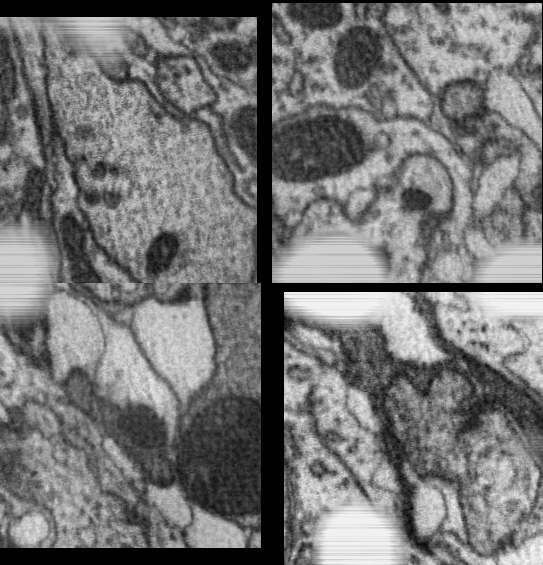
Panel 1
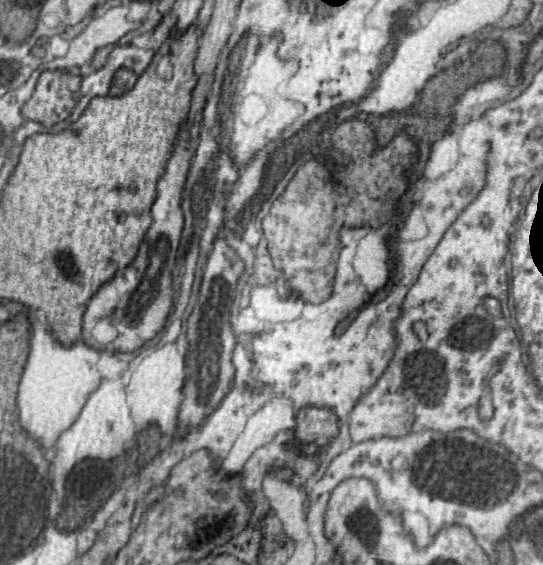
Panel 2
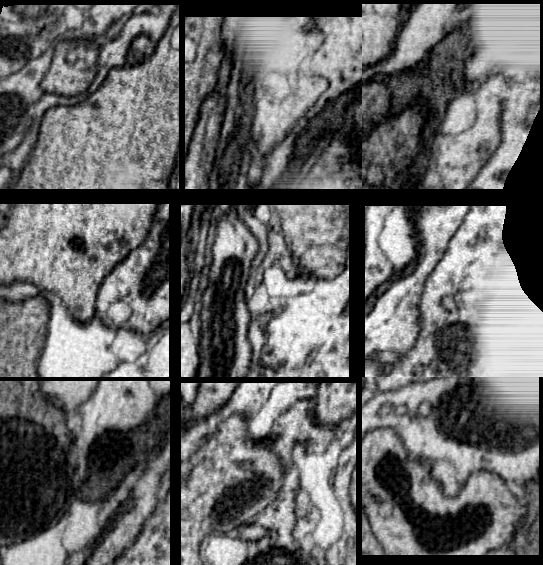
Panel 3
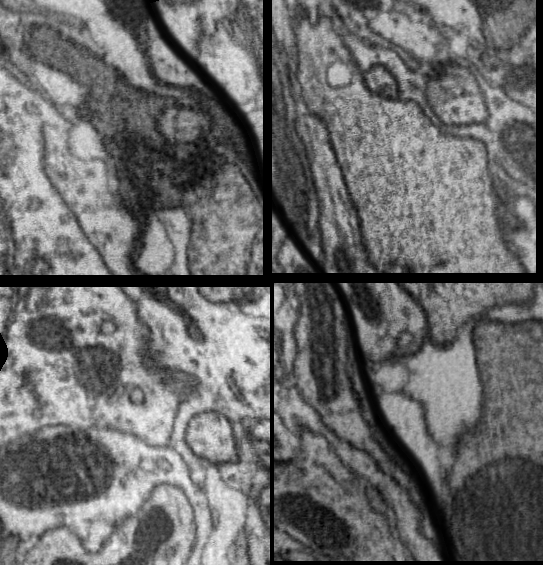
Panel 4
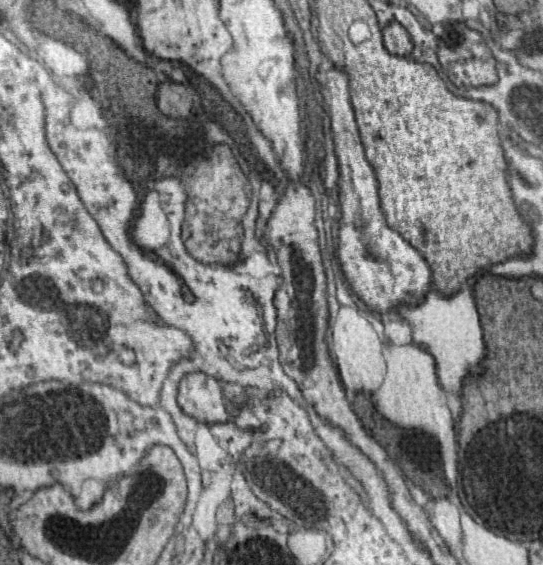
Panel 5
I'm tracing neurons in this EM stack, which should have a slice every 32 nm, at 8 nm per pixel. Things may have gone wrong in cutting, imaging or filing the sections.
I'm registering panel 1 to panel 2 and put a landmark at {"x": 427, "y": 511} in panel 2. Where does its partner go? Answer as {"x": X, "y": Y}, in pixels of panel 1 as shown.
{"x": 352, "y": 187}

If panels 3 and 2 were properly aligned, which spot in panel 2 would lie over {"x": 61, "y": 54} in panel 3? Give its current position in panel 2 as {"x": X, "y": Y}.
{"x": 44, "y": 81}

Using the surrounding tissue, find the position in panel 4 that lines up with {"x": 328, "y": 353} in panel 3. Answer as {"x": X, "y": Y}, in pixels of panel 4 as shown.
{"x": 212, "y": 378}

